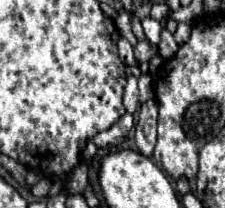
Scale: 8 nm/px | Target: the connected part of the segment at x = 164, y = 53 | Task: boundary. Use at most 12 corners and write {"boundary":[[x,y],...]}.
{"boundary":[[162,29],[162,41],[158,43],[158,55],[164,61],[172,59],[178,51],[168,29]]}

